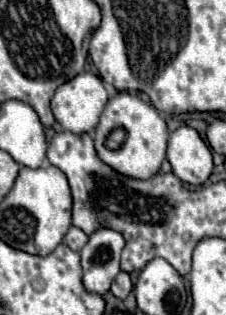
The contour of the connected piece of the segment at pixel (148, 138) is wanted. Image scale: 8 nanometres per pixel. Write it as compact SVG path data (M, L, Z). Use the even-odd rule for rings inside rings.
M119 92L107 102L101 120L95 128L95 150L97 156L119 174L145 180L159 172L161 162L165 160L167 136L169 136L167 124L151 104L127 92ZM115 130L121 130L123 134L117 134Z

